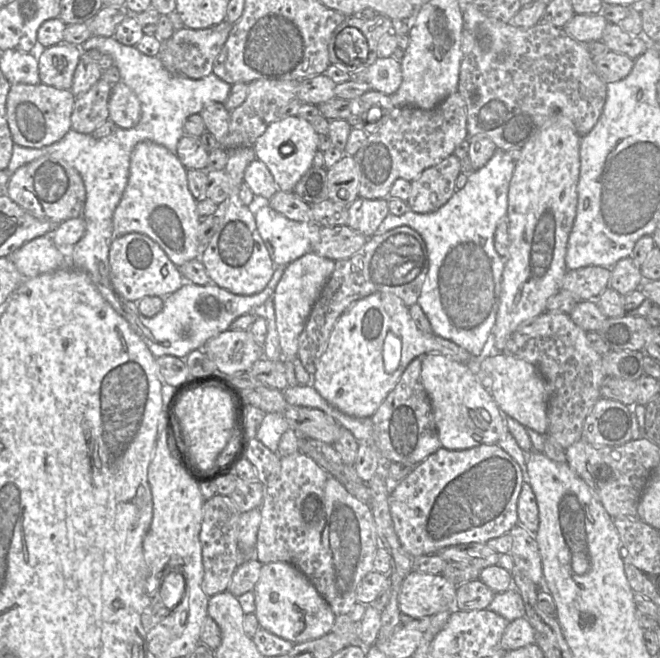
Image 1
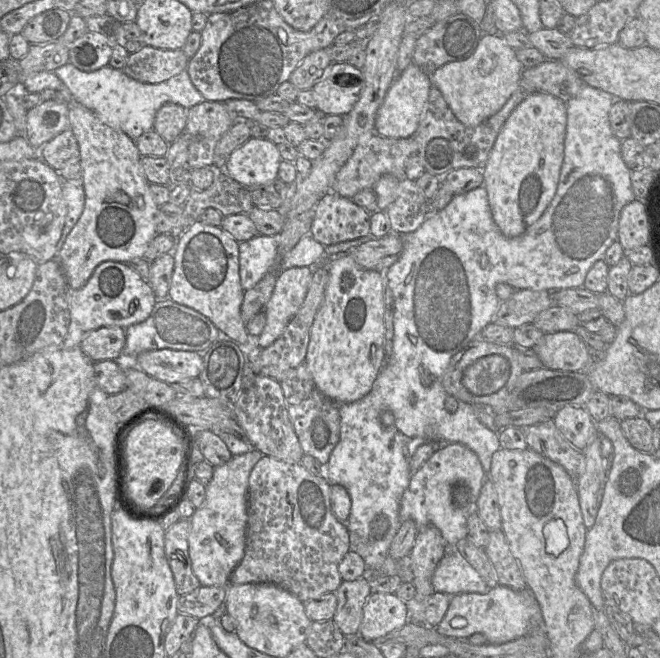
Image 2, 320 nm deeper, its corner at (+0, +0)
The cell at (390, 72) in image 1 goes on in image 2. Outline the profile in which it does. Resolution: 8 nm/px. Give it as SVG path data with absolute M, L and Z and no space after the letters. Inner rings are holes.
M347 62L332 63L312 87L316 107L322 115L348 114L364 88L364 75Z

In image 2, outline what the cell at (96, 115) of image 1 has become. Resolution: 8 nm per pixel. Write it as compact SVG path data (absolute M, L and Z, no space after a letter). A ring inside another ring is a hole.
M70 128L56 135L38 151L39 158L55 170L79 160L78 142Z

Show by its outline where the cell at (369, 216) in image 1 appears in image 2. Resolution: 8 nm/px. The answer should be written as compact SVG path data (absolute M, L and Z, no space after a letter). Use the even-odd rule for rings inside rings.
M327 193L315 207L309 233L324 246L338 244L370 234L370 217L370 212L355 204L351 199L342 197L338 193Z

